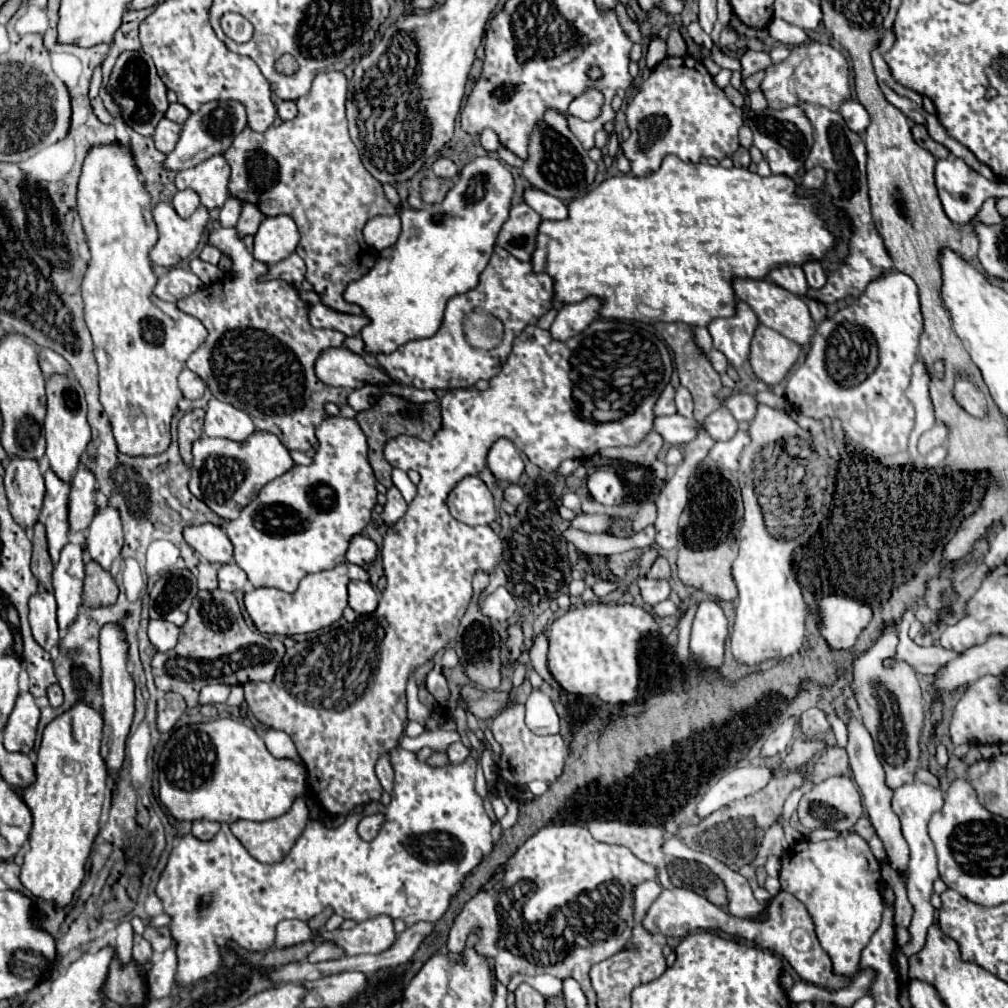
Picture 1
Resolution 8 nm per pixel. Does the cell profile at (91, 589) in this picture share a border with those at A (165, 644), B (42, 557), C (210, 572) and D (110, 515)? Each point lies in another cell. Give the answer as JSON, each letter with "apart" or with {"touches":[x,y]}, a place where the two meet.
{"A":"apart","B":"apart","C":"apart","D":{"touches":[99,564]}}

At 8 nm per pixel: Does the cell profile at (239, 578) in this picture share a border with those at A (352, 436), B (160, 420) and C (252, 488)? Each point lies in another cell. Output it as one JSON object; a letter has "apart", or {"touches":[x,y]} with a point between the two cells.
{"A":{"touches":[242,570]},"B":"apart","C":"apart"}

